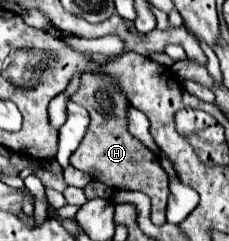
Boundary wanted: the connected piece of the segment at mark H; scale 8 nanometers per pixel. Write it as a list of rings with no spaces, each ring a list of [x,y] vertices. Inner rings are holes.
[[[84,72],[80,90],[70,98],[76,104],[82,104],[90,114],[90,126],[86,130],[86,136],[82,138],[78,150],[70,156],[70,164],[86,174],[90,174],[94,180],[104,182],[112,188],[128,188],[128,190],[140,190],[152,200],[152,222],[164,224],[166,222],[166,198],[168,198],[168,176],[164,168],[160,166],[160,160],[156,154],[152,154],[140,140],[136,140],[128,132],[128,108],[130,102],[126,94],[120,90],[116,80],[110,74],[102,72]],[[96,90],[108,90],[112,94],[116,110],[112,114],[102,112],[98,102],[94,100]]]

